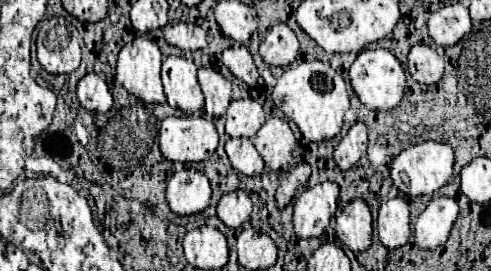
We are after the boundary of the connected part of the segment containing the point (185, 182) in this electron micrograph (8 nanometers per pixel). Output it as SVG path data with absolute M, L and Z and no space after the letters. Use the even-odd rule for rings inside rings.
M196 168L176 172L166 188L168 206L180 216L202 212L210 204L210 194L208 178Z

